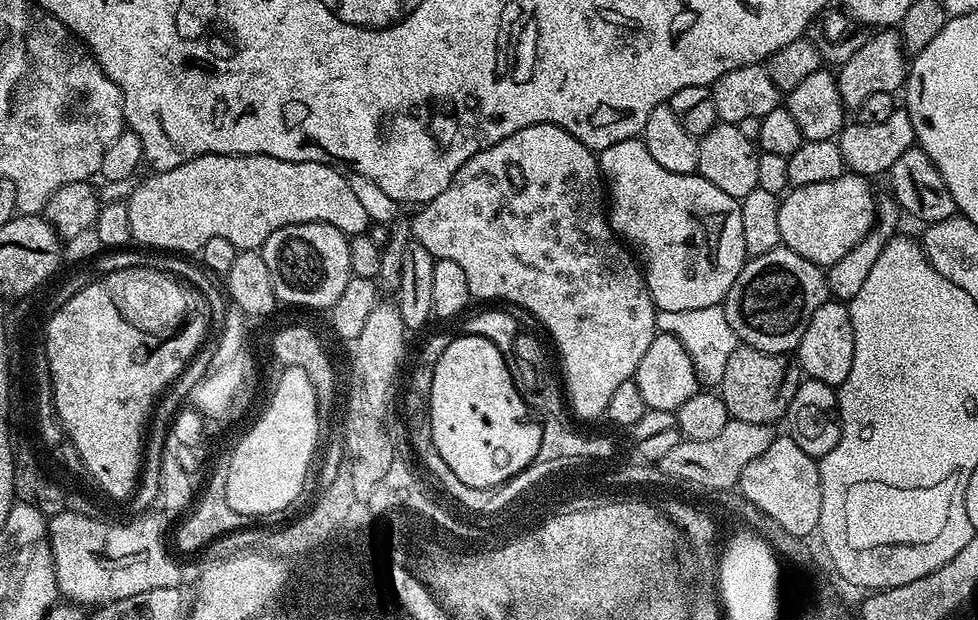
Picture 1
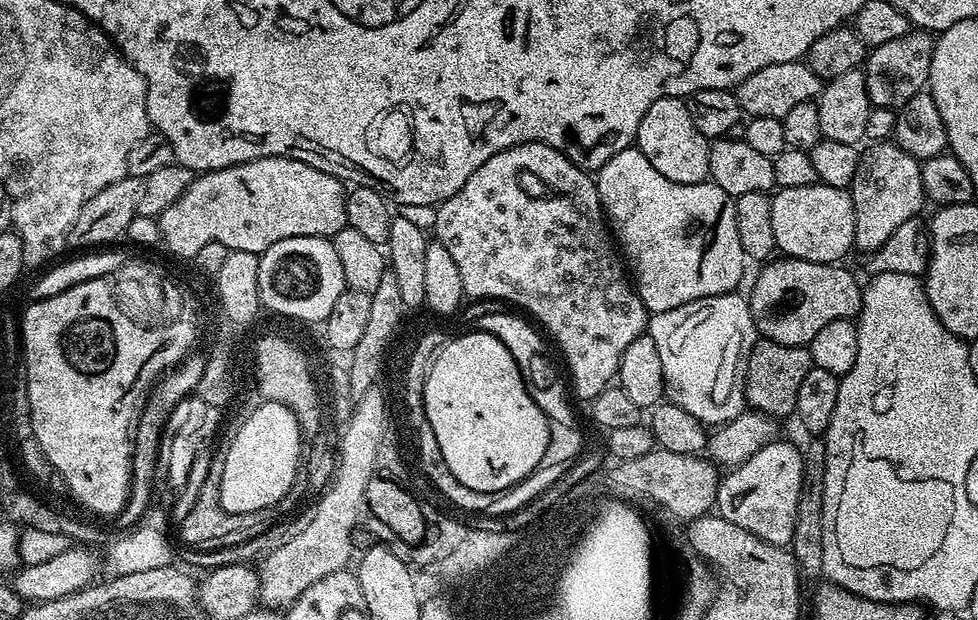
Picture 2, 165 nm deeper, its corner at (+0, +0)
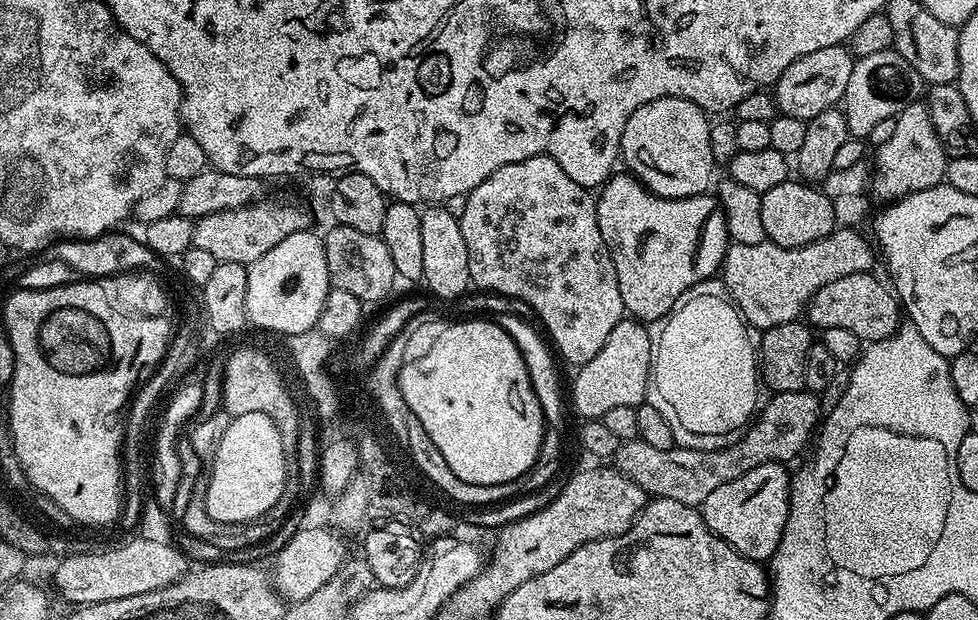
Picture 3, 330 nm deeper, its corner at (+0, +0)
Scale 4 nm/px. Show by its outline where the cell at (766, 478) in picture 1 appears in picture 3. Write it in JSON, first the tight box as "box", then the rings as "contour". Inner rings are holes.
{"box":[702,462,792,561],"contour":[[[780,462],[754,466],[754,470],[746,470],[742,478],[734,478],[734,482],[718,486],[718,490],[703,502],[702,515],[709,530],[734,546],[738,554],[751,560],[771,561],[778,550],[788,517],[788,500],[792,497],[790,472],[784,468],[787,467]]]}

